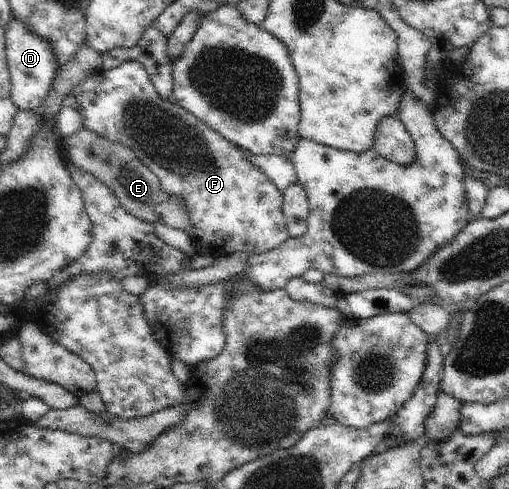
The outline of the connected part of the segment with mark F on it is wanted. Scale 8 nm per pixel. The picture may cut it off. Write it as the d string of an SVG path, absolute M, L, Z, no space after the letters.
M126 61L113 69L98 68L91 76L86 75L69 92L70 97L77 99L81 128L91 130L111 143L131 148L136 158L155 172L162 190L168 192L171 199L182 199L184 195L191 220L191 228L184 232L193 240L194 254L223 256L238 251L260 254L288 239L287 220L282 211L283 192L261 168L247 159L245 149L212 130L175 101L160 97L148 75L139 61Z

